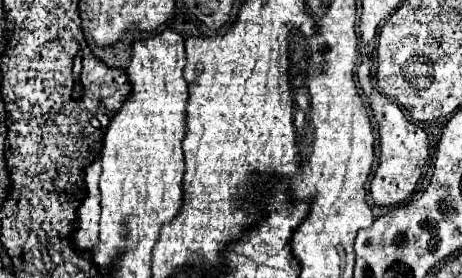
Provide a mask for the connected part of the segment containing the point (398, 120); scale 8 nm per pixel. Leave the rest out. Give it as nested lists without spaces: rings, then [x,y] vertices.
[[[368,64],[358,66],[357,76],[360,88],[368,96],[380,132],[380,162],[370,182],[370,196],[376,206],[396,206],[414,192],[416,182],[422,176],[422,168],[428,158],[428,136],[420,126],[416,126],[404,116],[400,106],[396,106],[388,96],[384,96],[376,88],[372,88]]]

